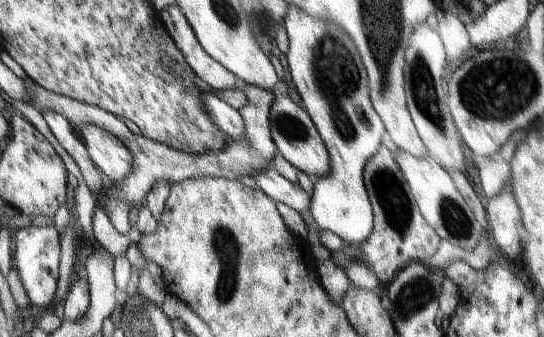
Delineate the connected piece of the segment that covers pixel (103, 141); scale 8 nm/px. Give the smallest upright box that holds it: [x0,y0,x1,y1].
[77,124,133,183]

